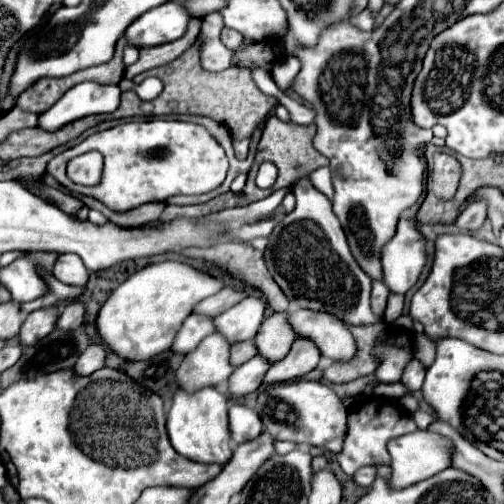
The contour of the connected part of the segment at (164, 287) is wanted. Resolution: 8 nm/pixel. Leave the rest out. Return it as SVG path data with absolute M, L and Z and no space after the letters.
M181 261L147 265L123 281L97 313L95 329L101 343L125 361L147 361L171 347L179 325L189 317L195 303L215 295L223 283Z

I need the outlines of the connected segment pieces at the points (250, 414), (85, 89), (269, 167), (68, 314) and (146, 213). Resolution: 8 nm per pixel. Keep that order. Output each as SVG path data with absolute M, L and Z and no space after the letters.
M241 403L229 407L229 429L231 429L231 439L237 445L245 441L253 441L263 433L259 415Z
M79 83L69 89L51 109L39 115L39 127L45 131L59 131L71 121L97 113L113 113L121 103L118 85Z
M264 162L258 170L258 174L256 177L256 184L260 188L267 189L273 186L273 184L277 179L277 176L278 176L278 170L276 166L273 163Z
M71 301L59 315L57 319L57 329L61 331L73 331L83 323L83 315L85 315L85 307L81 301Z
M83 197L83 201L85 201L85 205L89 209L101 211L111 223L115 223L119 227L135 227L135 225L141 227L141 225L147 225L147 223L153 223L153 221L159 219L159 215L161 215L161 211L165 207L165 202L152 202L145 203L141 207L135 207L131 211L125 211L125 213L117 213L117 211L109 209L107 205L103 205L95 197Z

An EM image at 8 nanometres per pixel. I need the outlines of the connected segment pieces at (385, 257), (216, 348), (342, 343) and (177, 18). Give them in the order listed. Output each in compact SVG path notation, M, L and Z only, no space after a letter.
M401 219L395 237L381 251L383 283L395 295L405 295L419 279L425 265L425 243L415 225Z
M217 333L207 335L195 351L187 353L175 373L177 387L195 393L203 387L219 387L233 373L229 365L229 345Z
M299 309L295 313L291 311L287 319L295 335L313 341L323 357L339 361L355 355L355 341L347 331L347 325L337 321L333 315Z
M163 3L137 17L125 31L127 45L133 47L155 47L179 39L187 29L189 15L177 3Z

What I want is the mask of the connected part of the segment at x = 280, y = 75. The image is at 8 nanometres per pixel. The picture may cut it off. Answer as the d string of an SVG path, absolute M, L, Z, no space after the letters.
M285 59L283 63L277 63L277 67L273 67L271 75L280 90L287 91L299 69L301 65L297 59Z

